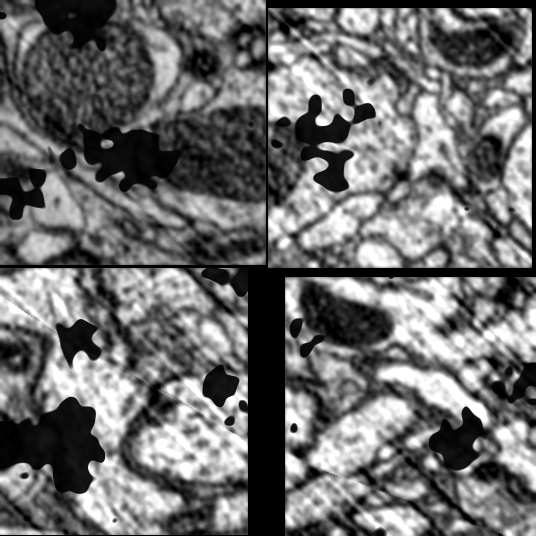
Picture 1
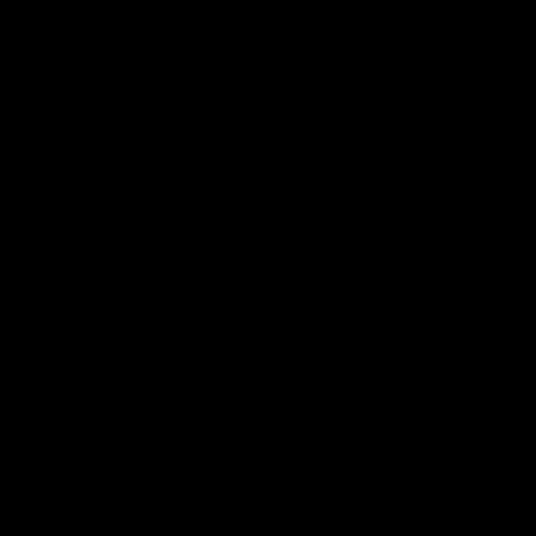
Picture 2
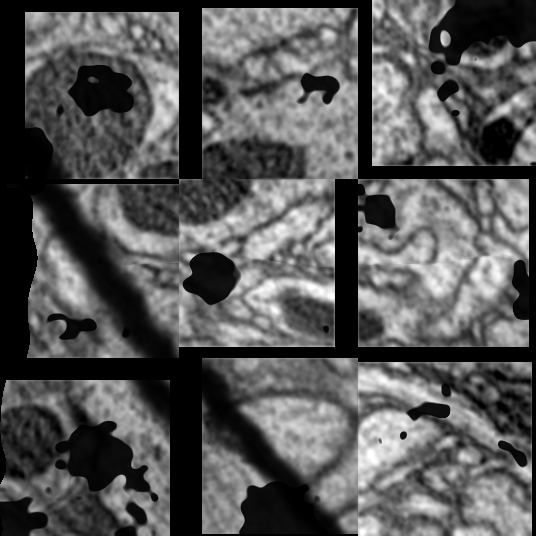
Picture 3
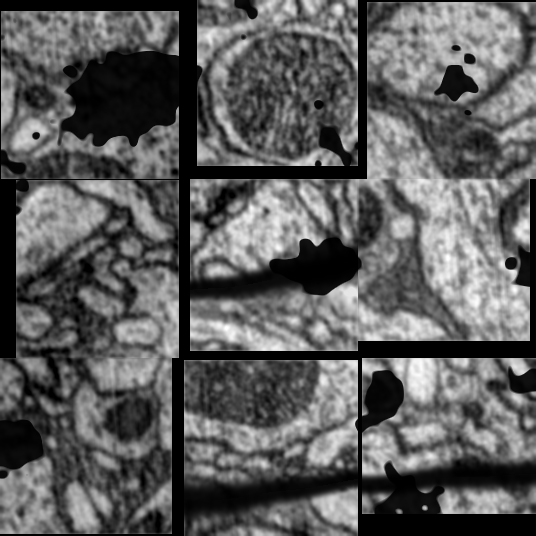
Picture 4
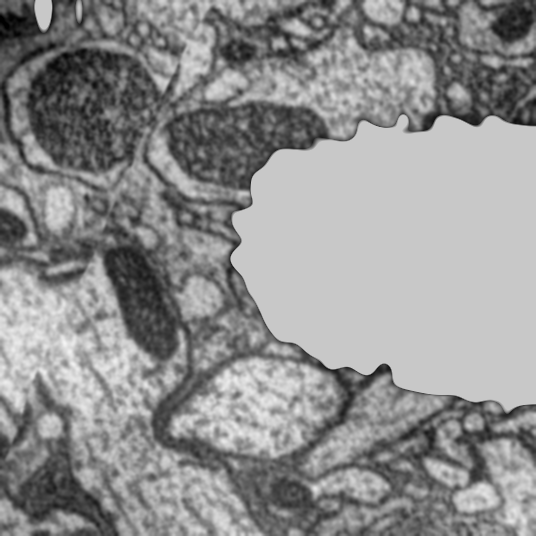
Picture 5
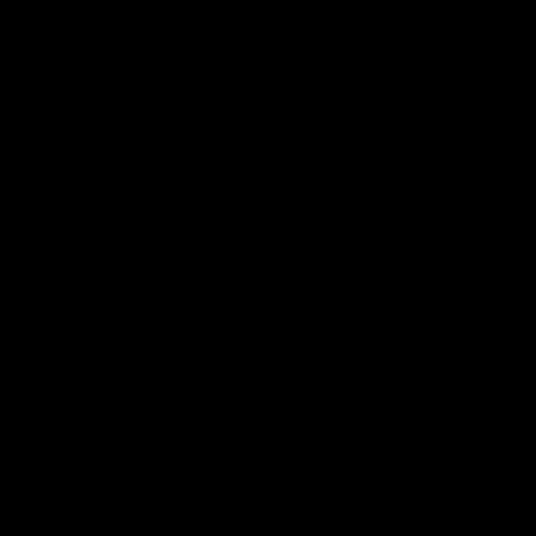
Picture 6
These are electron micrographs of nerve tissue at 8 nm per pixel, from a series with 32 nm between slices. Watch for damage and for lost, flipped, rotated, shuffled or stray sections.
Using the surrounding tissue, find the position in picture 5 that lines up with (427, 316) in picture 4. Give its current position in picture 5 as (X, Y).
(77, 510)

